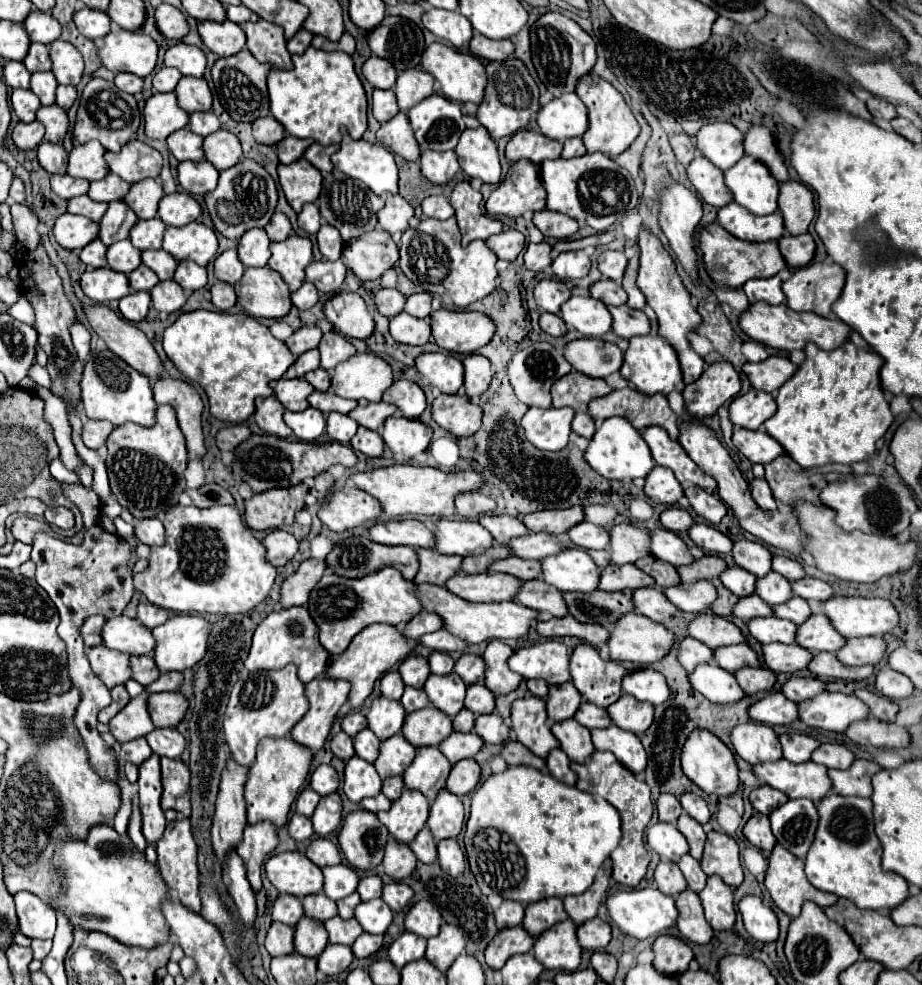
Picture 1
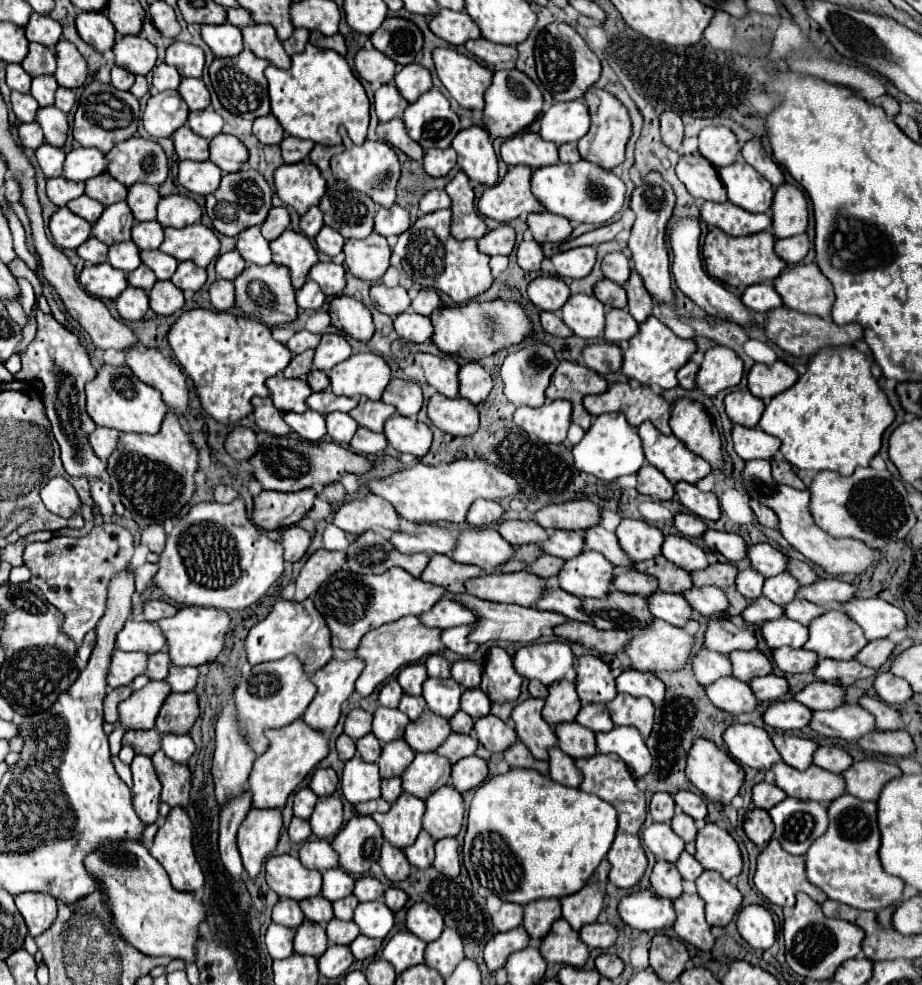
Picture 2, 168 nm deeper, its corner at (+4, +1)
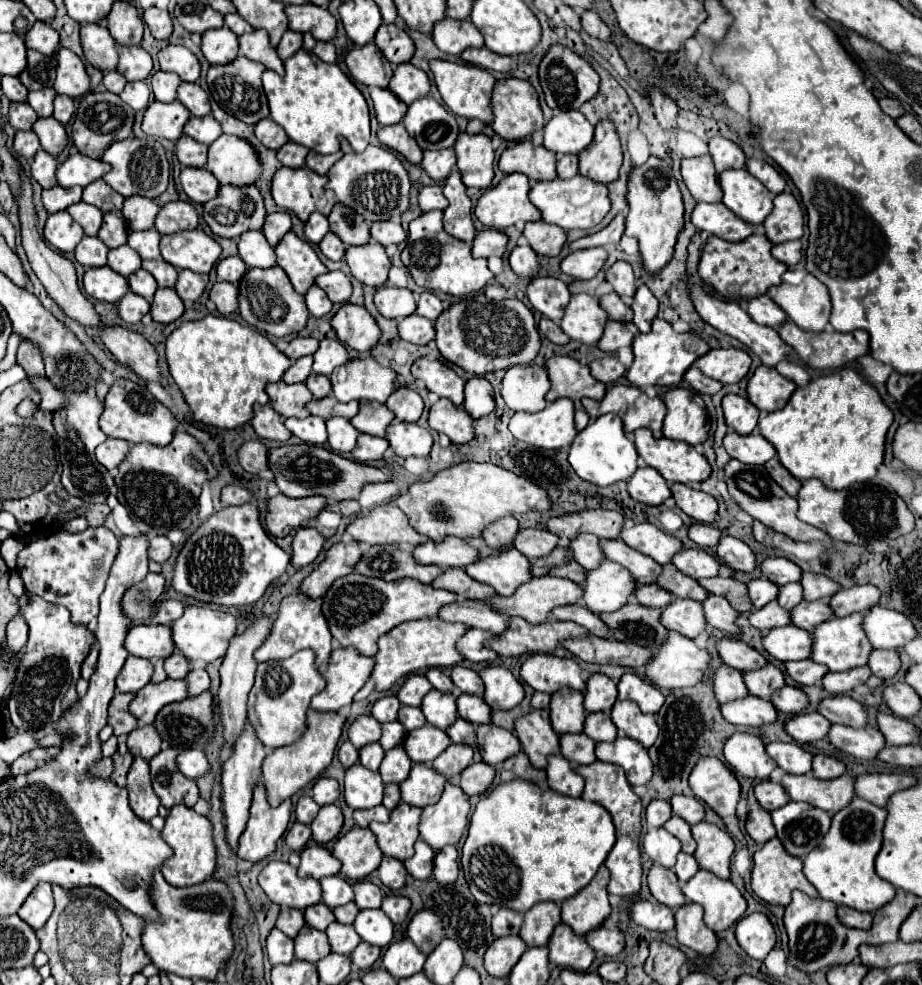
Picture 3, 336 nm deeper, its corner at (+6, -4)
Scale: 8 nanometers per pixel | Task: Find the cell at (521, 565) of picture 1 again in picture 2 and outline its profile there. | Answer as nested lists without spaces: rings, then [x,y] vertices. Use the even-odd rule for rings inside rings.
[[[541,555],[541,557],[535,559],[533,563],[529,563],[527,569],[529,569],[529,573],[533,573],[533,575],[541,575],[543,579],[549,579],[549,577],[553,577],[553,575],[559,573],[561,565],[563,565],[563,559],[553,557],[553,555]]]

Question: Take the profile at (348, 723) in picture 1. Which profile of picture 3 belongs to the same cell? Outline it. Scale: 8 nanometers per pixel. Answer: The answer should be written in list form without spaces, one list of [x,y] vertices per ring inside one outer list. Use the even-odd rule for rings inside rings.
[[[359,716],[349,726],[349,742],[355,748],[363,748],[381,738],[381,724],[373,716]]]

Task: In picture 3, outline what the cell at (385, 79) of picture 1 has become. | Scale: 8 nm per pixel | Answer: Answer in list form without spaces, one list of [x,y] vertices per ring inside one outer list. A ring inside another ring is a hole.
[[[369,42],[365,46],[357,46],[353,48],[347,56],[345,56],[345,64],[349,74],[367,86],[379,86],[379,88],[387,88],[389,78],[387,78],[387,66],[383,60],[381,50]]]

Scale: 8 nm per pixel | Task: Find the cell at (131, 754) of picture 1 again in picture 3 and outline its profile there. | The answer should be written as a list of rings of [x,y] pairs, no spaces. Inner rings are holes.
[[[137,726],[127,736],[127,746],[133,756],[151,760],[161,750],[161,738],[153,726]]]

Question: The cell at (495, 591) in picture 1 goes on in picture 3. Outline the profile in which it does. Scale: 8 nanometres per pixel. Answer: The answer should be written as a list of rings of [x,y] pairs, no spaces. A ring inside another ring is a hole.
[[[541,576],[521,584],[513,596],[495,596],[487,602],[493,608],[501,608],[507,616],[521,616],[529,624],[543,624],[553,608],[581,604],[581,586],[565,578]]]

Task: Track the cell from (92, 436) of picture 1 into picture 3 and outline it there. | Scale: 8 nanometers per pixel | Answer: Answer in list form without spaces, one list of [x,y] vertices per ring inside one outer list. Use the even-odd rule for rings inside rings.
[[[107,438],[105,444],[101,444],[97,448],[97,460],[107,468],[107,470],[115,470],[125,456],[129,454],[129,444],[127,440],[117,440],[117,438]]]

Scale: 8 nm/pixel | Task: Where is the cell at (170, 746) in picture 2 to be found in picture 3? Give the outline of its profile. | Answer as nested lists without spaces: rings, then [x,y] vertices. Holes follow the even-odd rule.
[[[195,748],[183,750],[177,756],[177,764],[179,764],[179,770],[191,780],[197,780],[211,770],[211,764],[209,764],[207,756],[203,754],[203,750],[195,750]]]

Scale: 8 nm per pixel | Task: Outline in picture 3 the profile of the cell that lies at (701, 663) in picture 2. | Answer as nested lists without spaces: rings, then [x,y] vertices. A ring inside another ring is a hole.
[[[725,664],[713,676],[713,690],[721,704],[725,704],[729,700],[739,700],[741,696],[749,696],[749,690],[745,688],[743,674],[739,670],[725,666]]]

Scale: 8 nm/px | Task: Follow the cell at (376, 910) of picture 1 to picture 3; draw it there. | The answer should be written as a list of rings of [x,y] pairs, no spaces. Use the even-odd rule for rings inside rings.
[[[361,910],[353,922],[361,940],[373,946],[387,946],[393,940],[393,922],[383,910]]]

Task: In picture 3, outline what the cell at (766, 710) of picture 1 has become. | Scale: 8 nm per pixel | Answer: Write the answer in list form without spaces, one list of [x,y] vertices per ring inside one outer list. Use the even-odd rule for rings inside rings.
[[[819,712],[811,714],[797,714],[795,718],[787,720],[785,730],[793,736],[799,744],[811,744],[817,740],[823,740],[831,728],[831,722],[823,718]]]

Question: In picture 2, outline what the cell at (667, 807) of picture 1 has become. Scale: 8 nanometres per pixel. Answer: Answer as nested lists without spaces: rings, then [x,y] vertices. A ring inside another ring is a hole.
[[[655,793],[651,797],[649,811],[651,811],[653,821],[669,823],[673,819],[673,815],[675,815],[675,801],[673,801],[673,797],[669,793]]]

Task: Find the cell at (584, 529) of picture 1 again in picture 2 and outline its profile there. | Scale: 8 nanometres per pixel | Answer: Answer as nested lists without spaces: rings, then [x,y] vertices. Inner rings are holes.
[[[601,525],[589,527],[589,529],[583,533],[583,539],[585,539],[585,547],[587,547],[587,549],[605,555],[613,565],[617,565],[617,567],[621,565],[621,567],[625,567],[625,569],[629,569],[629,567],[633,565],[633,561],[621,551],[615,533],[605,531]]]

